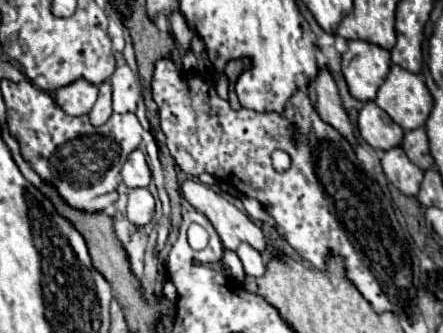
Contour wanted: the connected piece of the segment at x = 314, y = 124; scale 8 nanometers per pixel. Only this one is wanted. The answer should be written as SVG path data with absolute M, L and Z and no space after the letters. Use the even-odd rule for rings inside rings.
M160 59L154 69L152 93L158 105L160 127L166 135L166 145L176 165L184 173L192 177L198 177L200 173L210 173L212 177L240 191L242 195L258 199L266 209L266 213L282 227L286 241L302 255L302 259L310 261L316 269L320 271L326 269L326 259L330 253L340 255L344 259L346 277L352 281L352 285L362 293L362 297L372 305L376 313L386 313L386 311L392 311L396 315L412 313L416 305L414 299L416 299L416 283L420 277L420 265L418 257L406 243L406 235L400 223L396 221L392 203L384 197L378 183L370 179L368 173L362 173L364 169L356 159L354 149L332 125L320 119L320 115L314 111L304 91L296 91L292 95L292 99L286 103L284 113L264 115L250 109L234 111L228 105L228 101L222 101L216 95L212 81L200 75L184 79L170 59ZM292 125L296 125L296 137L300 139L300 145L294 145L292 141L294 135ZM274 149L282 149L290 155L292 165L288 171L276 173L276 169L272 167L270 155Z

